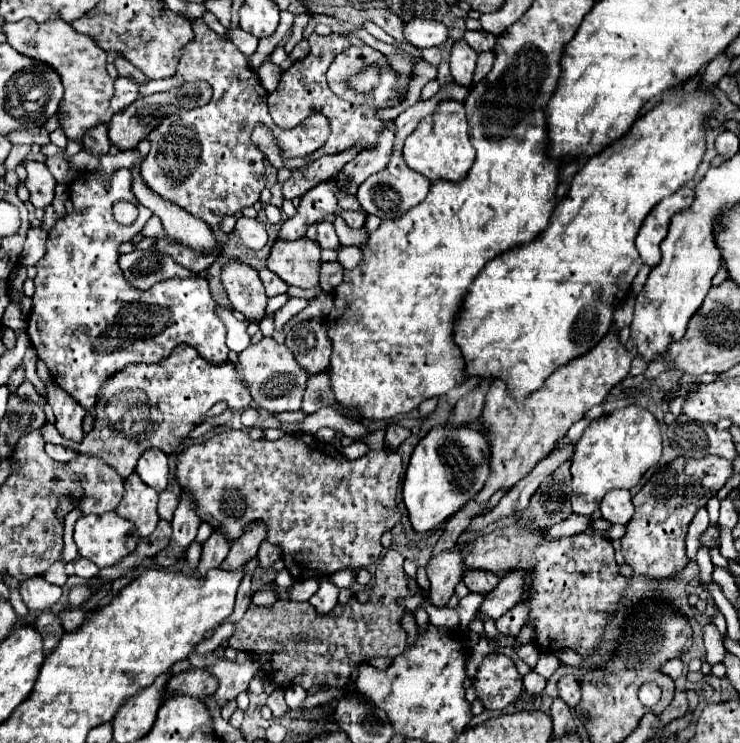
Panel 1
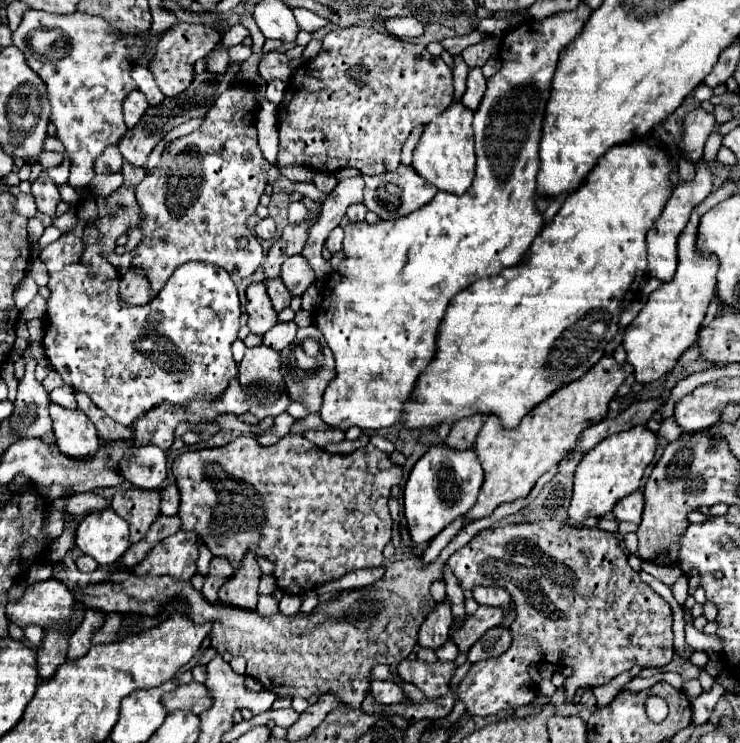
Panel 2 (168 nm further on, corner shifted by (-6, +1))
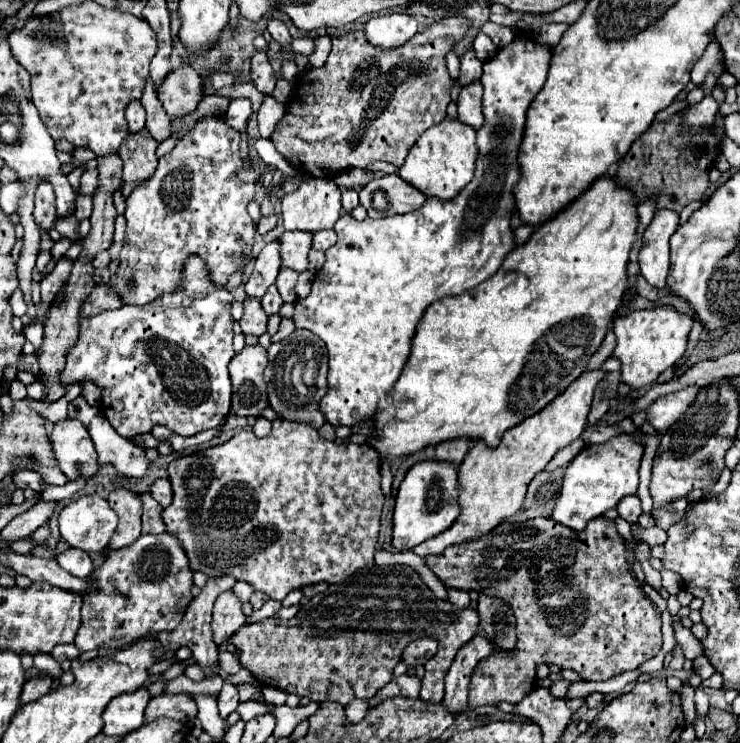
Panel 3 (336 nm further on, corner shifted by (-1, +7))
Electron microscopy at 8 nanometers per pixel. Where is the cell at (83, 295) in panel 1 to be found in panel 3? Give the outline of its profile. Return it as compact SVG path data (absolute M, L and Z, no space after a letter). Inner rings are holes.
M191 256L183 270L183 290L161 296L145 306L123 306L119 310L97 314L81 320L79 340L67 354L63 382L71 384L81 378L95 382L101 392L103 414L119 436L131 440L137 434L147 434L153 426L165 426L179 436L195 436L223 424L231 408L231 380L227 372L233 352L233 320L229 314L233 294L223 286L215 288L203 272L203 260Z

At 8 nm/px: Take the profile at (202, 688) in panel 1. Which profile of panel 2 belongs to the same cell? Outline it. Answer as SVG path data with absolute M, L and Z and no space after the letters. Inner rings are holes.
M200 682L180 684L176 690L164 694L164 706L168 708L168 712L190 710L194 714L200 714L208 706L212 706L212 696L210 690Z

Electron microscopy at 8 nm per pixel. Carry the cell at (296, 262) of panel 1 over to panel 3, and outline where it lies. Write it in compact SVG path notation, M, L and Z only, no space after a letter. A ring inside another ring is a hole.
M281 268L277 280L275 280L275 286L283 298L283 302L295 302L297 296L295 296L295 280L297 280L297 272L291 272L289 268Z

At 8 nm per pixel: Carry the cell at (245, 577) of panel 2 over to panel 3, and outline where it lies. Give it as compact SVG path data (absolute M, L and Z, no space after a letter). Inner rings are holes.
M223 592L213 608L213 622L211 622L213 642L221 646L243 624L245 624L245 614L241 612L241 602L235 598L233 592Z

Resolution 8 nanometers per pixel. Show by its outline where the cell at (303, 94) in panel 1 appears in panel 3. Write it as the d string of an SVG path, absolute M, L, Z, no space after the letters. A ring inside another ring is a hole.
M445 16L433 22L423 32L415 34L403 48L395 52L377 52L365 40L365 32L353 32L349 36L333 38L329 60L323 68L305 72L295 86L295 96L287 104L283 120L271 134L271 142L277 152L301 174L313 178L333 178L349 168L365 168L371 162L383 160L397 168L405 162L407 152L419 140L419 136L431 126L447 118L447 106L451 102L453 80L445 66L445 56L473 26L465 16Z

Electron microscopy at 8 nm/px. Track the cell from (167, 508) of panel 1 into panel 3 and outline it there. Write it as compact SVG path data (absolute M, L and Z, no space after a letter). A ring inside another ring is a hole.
M161 478L157 482L153 482L151 486L151 496L165 508L171 504L171 498L173 498L173 490L171 490L171 482L167 478Z

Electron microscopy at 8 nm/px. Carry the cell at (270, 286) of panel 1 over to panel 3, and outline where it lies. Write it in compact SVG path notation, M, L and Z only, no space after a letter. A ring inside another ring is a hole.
M269 286L269 288L267 288L267 294L261 298L261 306L263 306L265 314L267 314L267 316L277 314L279 308L281 308L281 304L283 304L283 300L281 300L277 288L275 288L275 286Z

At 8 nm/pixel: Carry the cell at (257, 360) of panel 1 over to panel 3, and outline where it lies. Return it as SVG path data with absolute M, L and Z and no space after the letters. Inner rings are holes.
M245 346L229 362L229 376L233 384L231 414L257 416L267 408L267 384L263 370L267 366L267 350L263 346Z

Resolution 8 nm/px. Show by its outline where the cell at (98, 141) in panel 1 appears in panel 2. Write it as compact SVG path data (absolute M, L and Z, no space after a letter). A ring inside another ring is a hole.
M108 146L98 158L96 158L96 164L94 164L94 170L98 174L106 174L106 172L118 172L122 170L122 154L118 150L118 146Z

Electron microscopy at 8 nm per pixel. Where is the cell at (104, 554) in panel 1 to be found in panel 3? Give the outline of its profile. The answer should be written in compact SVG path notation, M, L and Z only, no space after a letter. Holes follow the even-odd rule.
M97 494L79 496L59 512L59 532L71 548L103 552L115 528L115 510Z

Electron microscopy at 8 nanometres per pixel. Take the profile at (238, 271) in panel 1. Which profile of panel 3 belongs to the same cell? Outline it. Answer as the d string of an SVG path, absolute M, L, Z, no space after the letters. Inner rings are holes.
M247 298L243 304L245 304L245 312L243 312L243 318L239 320L243 334L245 336L247 334L253 334L253 336L265 334L267 332L267 314L263 312L261 302Z

